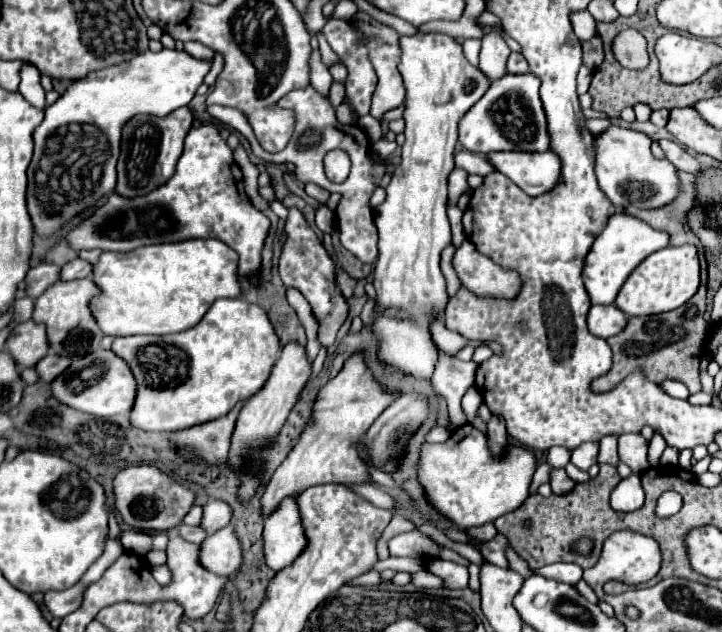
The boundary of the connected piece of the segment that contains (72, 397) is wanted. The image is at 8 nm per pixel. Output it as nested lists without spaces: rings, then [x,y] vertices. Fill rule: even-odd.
[[[96,350],[80,360],[74,360],[52,384],[50,390],[54,398],[74,410],[82,410],[86,414],[94,414],[100,418],[128,414],[136,396],[136,382],[126,362],[118,358],[110,350]]]

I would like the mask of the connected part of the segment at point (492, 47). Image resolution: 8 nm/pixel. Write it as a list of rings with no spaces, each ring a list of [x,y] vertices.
[[[494,24],[492,30],[482,38],[482,50],[480,50],[480,64],[478,68],[490,78],[498,80],[506,74],[506,60],[510,54],[508,44],[502,38],[502,24]]]

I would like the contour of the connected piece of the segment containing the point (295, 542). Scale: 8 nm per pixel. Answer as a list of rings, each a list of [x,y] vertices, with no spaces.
[[[286,498],[282,506],[264,522],[266,566],[280,570],[294,562],[306,546],[306,536],[298,518],[296,498]]]

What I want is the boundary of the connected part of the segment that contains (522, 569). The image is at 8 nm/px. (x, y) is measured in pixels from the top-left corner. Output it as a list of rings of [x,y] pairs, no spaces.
[[[508,548],[508,562],[510,562],[510,568],[512,568],[514,572],[518,572],[522,578],[528,578],[528,576],[534,574],[534,572],[526,566],[526,562],[524,562],[512,548]]]

